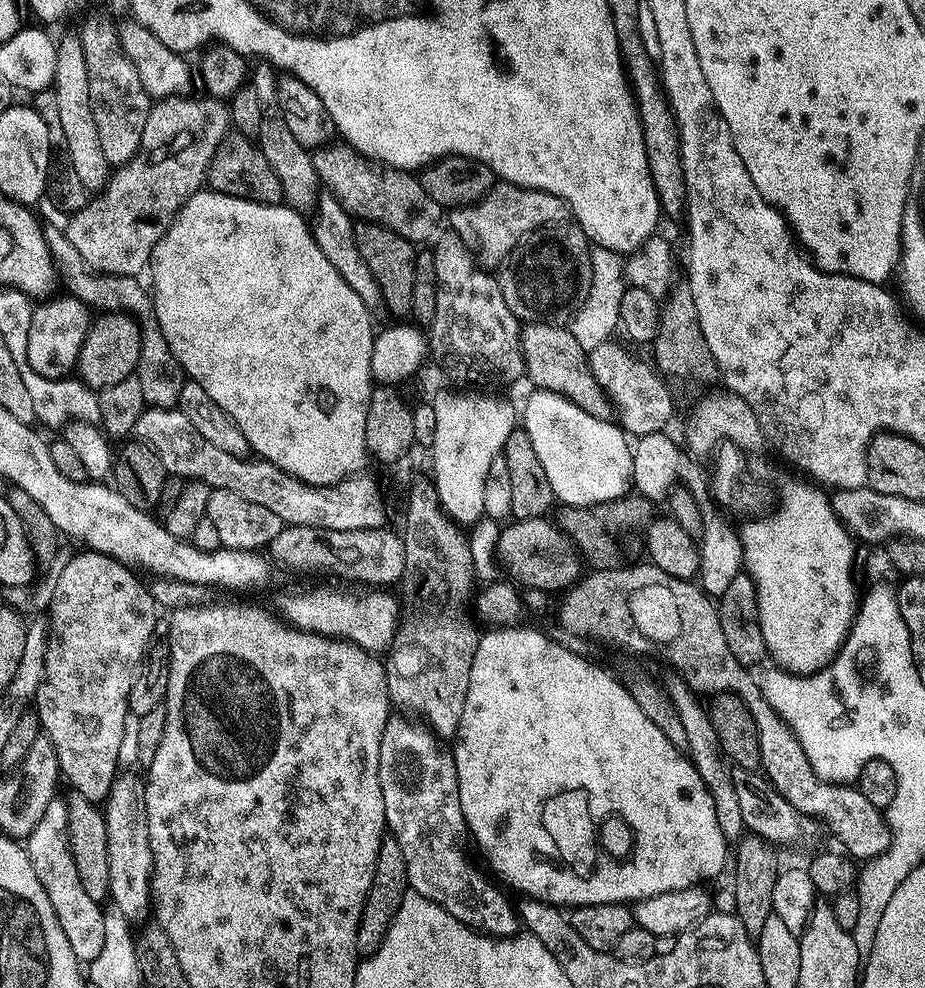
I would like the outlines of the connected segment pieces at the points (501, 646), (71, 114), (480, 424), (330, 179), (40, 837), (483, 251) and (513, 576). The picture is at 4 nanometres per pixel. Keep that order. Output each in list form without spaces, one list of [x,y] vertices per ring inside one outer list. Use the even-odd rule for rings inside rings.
[[[496,626],[491,630],[485,631],[481,635],[478,642],[478,650],[474,654],[474,666],[470,666],[470,686],[466,690],[466,706],[462,710],[462,718],[458,735],[454,740],[454,755],[456,758],[456,769],[458,770],[458,794],[460,795],[460,805],[462,806],[462,814],[464,820],[468,824],[468,830],[471,839],[476,839],[478,847],[484,851],[484,856],[488,859],[488,864],[505,880],[506,883],[512,884],[512,888],[516,892],[524,892],[531,899],[541,900],[547,904],[557,906],[579,906],[582,904],[623,904],[625,902],[635,902],[643,900],[645,896],[653,896],[654,894],[666,894],[674,890],[682,890],[683,888],[691,888],[693,886],[703,885],[704,880],[712,880],[724,868],[724,863],[730,860],[730,842],[722,834],[722,826],[718,824],[718,814],[714,806],[714,798],[710,798],[710,790],[706,786],[706,782],[702,782],[702,778],[698,774],[698,770],[693,766],[691,759],[683,751],[673,746],[662,734],[662,730],[646,718],[646,714],[642,712],[637,702],[628,693],[628,689],[624,687],[619,679],[616,680],[604,668],[599,668],[596,664],[591,664],[584,656],[579,656],[576,652],[571,652],[568,648],[563,648],[556,640],[551,640],[544,632],[539,632],[536,628],[520,628],[521,626]]]
[[[77,37],[60,40],[57,45],[57,60],[52,91],[61,112],[62,130],[66,136],[68,152],[74,162],[74,170],[90,194],[99,194],[108,187],[112,165],[102,151],[97,123],[94,121],[90,102],[89,74],[86,71],[85,54]]]
[[[484,390],[440,392],[431,397],[434,418],[438,418],[430,449],[432,472],[440,503],[453,520],[471,526],[484,515],[482,493],[490,462],[501,456],[506,438],[518,428],[518,408],[500,396],[487,396]]]
[[[332,142],[325,147],[317,148],[311,155],[321,185],[348,211],[348,215],[357,221],[368,220],[371,224],[386,226],[402,234],[402,238],[406,238],[413,246],[431,245],[442,231],[440,223],[443,222],[444,216],[446,220],[446,212],[438,202],[434,202],[434,198],[430,198],[430,194],[426,194],[419,179],[411,171],[391,168],[389,164],[382,164],[379,160],[363,156],[357,148],[351,148],[346,142],[339,143]]]
[[[57,798],[46,806],[46,814],[34,826],[34,830],[26,837],[26,847],[30,866],[34,866],[34,874],[38,874],[38,882],[42,882],[42,890],[46,890],[46,898],[50,898],[50,906],[54,906],[54,914],[62,926],[62,934],[66,934],[66,942],[70,942],[70,950],[74,950],[76,959],[89,962],[101,953],[102,942],[105,941],[104,911],[101,901],[90,898],[82,886],[82,878],[78,878],[78,866],[74,866],[72,851],[68,845],[68,802]]]
[[[497,182],[492,185],[488,194],[477,202],[464,208],[451,209],[450,216],[457,220],[460,237],[472,251],[476,263],[485,270],[496,270],[496,267],[521,245],[527,232],[540,228],[543,224],[555,226],[569,219],[568,204],[549,192],[523,188],[517,184]]]
[[[539,516],[525,520],[513,519],[500,530],[496,544],[496,557],[499,567],[509,581],[524,588],[537,588],[549,594],[561,593],[581,575],[578,553],[572,546],[568,535],[551,519]],[[577,564],[577,565],[576,565]],[[580,568],[581,569],[580,569]],[[556,592],[556,593],[555,593]]]

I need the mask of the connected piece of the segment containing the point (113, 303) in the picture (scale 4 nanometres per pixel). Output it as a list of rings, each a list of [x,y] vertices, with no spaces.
[[[63,227],[48,228],[48,249],[52,251],[52,259],[56,261],[59,279],[62,281],[69,293],[75,296],[83,304],[106,312],[126,312],[137,324],[140,325],[140,337],[142,338],[142,350],[138,358],[138,366],[135,376],[142,382],[142,394],[145,405],[154,408],[175,409],[180,402],[180,391],[184,386],[186,373],[180,367],[179,362],[174,358],[174,354],[168,348],[166,338],[158,326],[156,317],[156,307],[152,301],[152,293],[147,287],[139,284],[140,280],[135,276],[104,276],[84,264],[82,254],[74,250],[70,242],[67,231]]]

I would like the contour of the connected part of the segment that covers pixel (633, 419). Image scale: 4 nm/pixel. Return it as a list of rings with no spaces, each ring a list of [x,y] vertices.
[[[607,342],[589,351],[588,365],[594,374],[594,378],[598,378],[598,386],[602,386],[602,390],[608,396],[609,402],[612,403],[614,416],[619,427],[623,428],[625,433],[632,438],[665,431],[669,427],[668,423],[665,420],[660,420],[660,422],[656,420],[654,422],[654,418],[652,418],[654,414],[648,408],[650,406],[648,396],[650,394],[646,394],[644,388],[640,386],[642,380],[654,378],[654,373],[656,373],[657,369],[651,363],[648,365],[646,361],[639,360],[636,356],[631,356],[622,345],[614,343]]]

